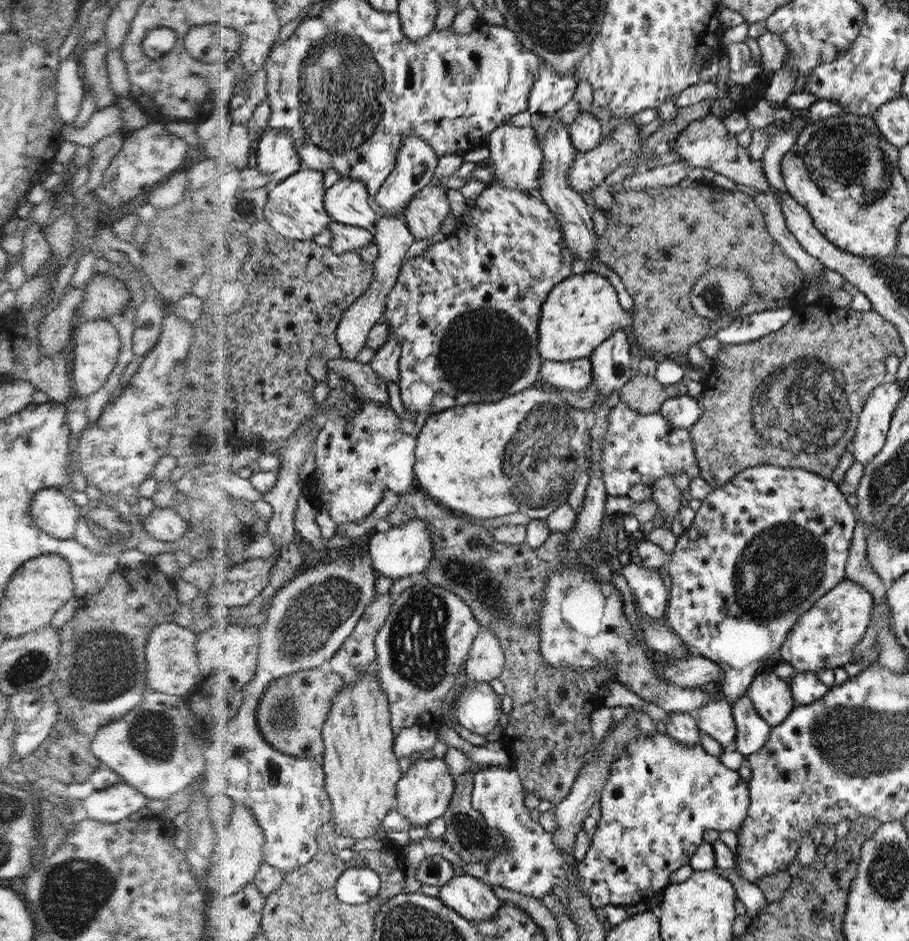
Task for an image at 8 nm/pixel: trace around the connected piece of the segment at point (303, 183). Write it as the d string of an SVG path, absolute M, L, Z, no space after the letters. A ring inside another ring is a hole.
M303 168L294 176L270 188L266 208L267 220L286 238L300 241L313 240L314 236L318 236L332 225L333 217L328 213L326 198L326 173Z

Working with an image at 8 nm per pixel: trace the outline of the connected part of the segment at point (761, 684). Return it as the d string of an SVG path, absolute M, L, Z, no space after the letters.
M759 672L746 695L751 698L759 716L771 727L785 723L795 710L790 686L773 672Z

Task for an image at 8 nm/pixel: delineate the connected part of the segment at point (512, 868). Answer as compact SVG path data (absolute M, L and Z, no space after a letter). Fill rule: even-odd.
M481 767L473 773L471 805L480 811L490 827L498 829L505 838L505 851L485 862L486 880L524 896L541 898L554 890L554 886L567 888L567 872L571 872L571 858L554 842L552 833L546 832L532 820L530 810L524 805L527 790L514 768Z

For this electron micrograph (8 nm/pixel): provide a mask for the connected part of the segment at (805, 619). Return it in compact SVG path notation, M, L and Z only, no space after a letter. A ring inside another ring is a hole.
M850 579L837 584L810 611L800 615L794 630L778 652L777 659L792 665L797 673L818 673L823 668L838 668L852 662L852 652L862 640L872 612L872 596L868 590Z

